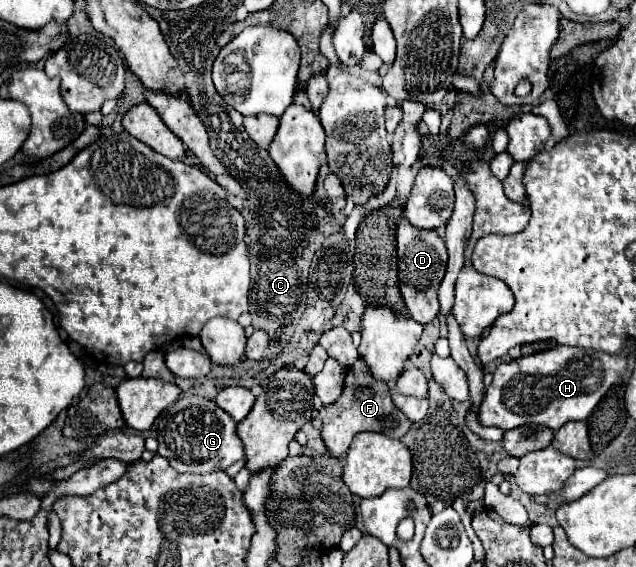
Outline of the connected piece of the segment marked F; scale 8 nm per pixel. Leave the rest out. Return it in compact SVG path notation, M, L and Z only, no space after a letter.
M357 359L347 369L343 395L339 397L337 405L319 409L319 417L323 421L323 429L321 429L323 441L325 441L329 453L335 459L341 459L347 453L347 449L351 445L351 439L357 433L361 433L361 431L375 431L375 433L389 435L393 439L401 439L411 427L411 421L407 421L407 417L399 409L395 409L395 405L391 401L389 387L387 385L379 385L379 381L375 381L371 377L367 365L361 359Z

